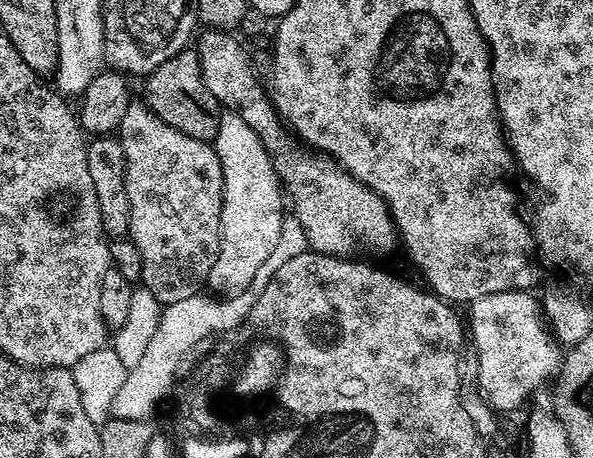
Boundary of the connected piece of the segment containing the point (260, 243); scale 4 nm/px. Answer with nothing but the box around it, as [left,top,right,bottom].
[206,114,286,297]

